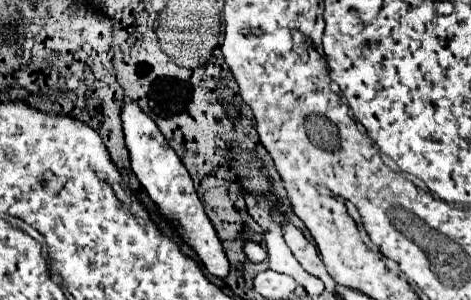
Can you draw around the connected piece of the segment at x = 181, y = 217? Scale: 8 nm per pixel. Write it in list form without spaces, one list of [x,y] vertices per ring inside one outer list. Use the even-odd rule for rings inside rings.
[[[123,104],[121,120],[123,120],[123,130],[125,130],[125,144],[131,154],[131,168],[137,174],[143,188],[147,190],[147,194],[161,208],[161,212],[177,224],[181,238],[197,252],[203,266],[213,276],[227,278],[227,274],[231,272],[229,258],[225,254],[223,242],[221,242],[215,226],[211,224],[209,216],[203,210],[203,204],[197,196],[197,190],[193,186],[193,180],[191,180],[185,164],[179,160],[175,150],[165,142],[165,136],[159,132],[157,124],[147,114],[143,114],[141,108],[137,108],[137,104]]]

